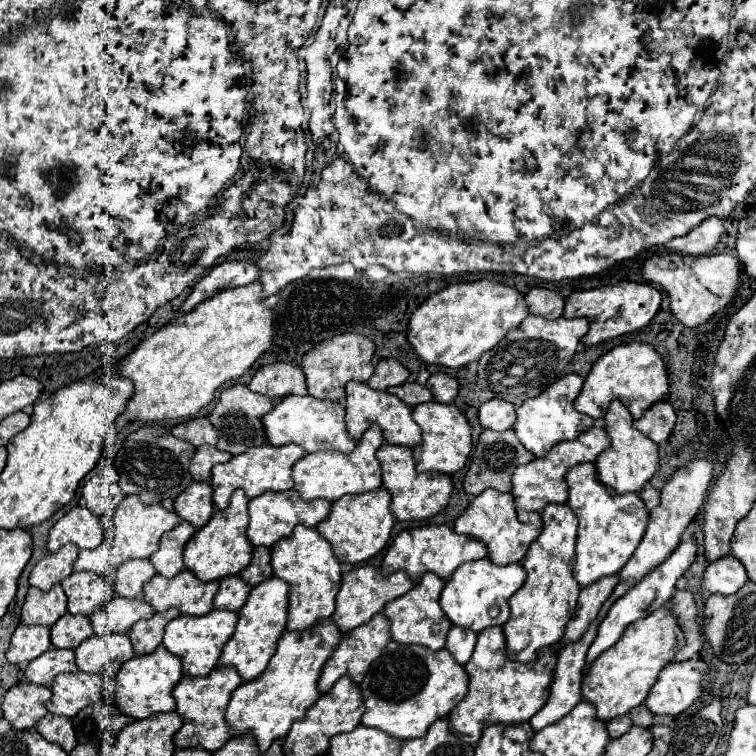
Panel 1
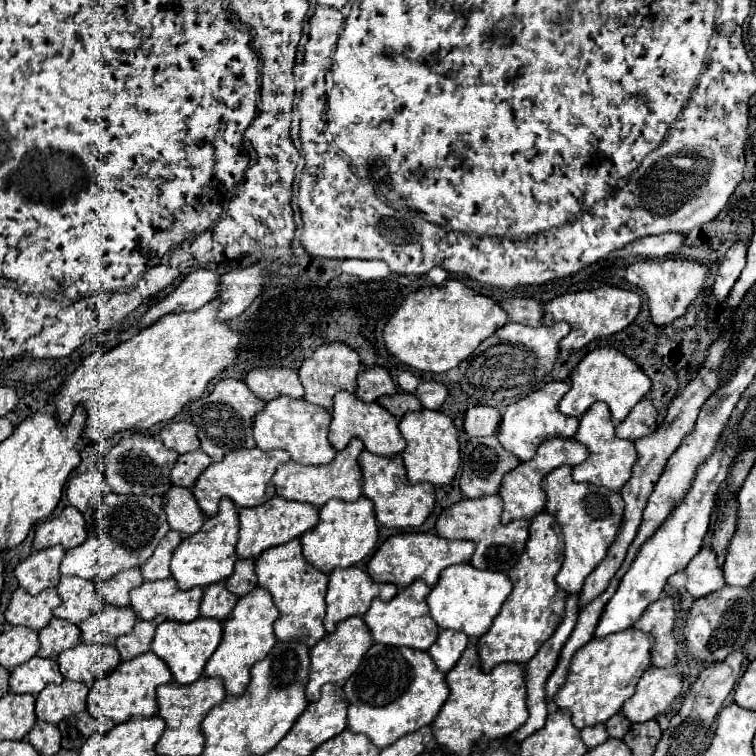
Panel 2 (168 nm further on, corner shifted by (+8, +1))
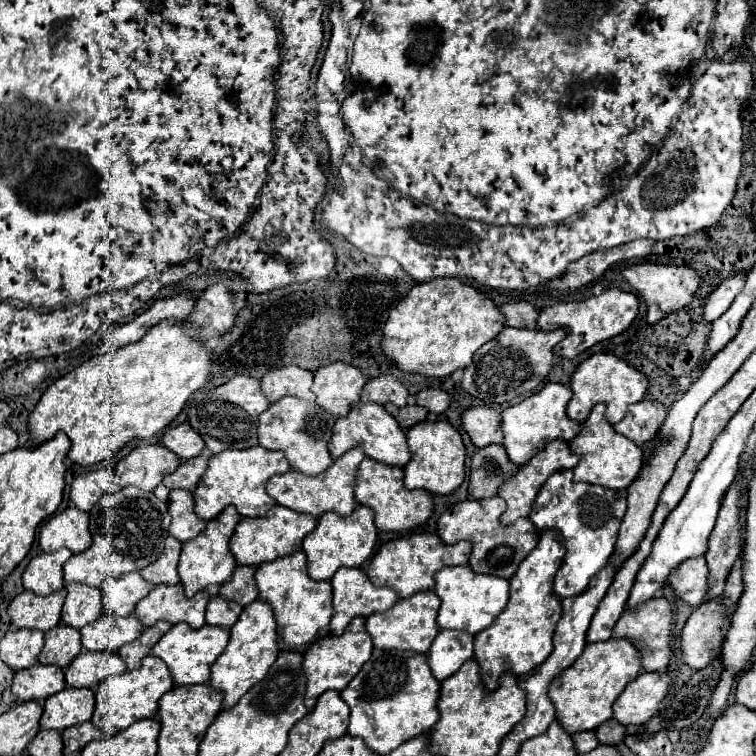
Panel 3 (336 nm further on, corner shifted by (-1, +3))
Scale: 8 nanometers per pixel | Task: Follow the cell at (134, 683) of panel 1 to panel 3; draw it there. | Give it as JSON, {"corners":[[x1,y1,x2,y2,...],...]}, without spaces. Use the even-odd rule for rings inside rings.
{"corners":[[147,655,141,661,141,667,137,671,125,671,121,675,101,681,101,687,95,699,95,713,91,721,109,735,121,729,127,729,133,721,155,717,159,709,159,699,169,689,173,689,173,677,169,673,169,667,159,657]]}

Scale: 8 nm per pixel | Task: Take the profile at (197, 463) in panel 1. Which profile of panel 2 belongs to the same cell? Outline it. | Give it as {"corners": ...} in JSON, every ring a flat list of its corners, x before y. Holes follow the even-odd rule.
{"corners":[[196,449,188,455,180,455,176,465,170,471,170,481,172,485,180,485,180,487,192,487,198,479,198,475,212,463,212,459,208,455,204,455,204,451]]}

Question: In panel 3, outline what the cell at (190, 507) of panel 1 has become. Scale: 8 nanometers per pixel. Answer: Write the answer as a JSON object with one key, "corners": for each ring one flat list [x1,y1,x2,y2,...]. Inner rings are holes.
{"corners":[[175,489,169,495,169,513,171,513,171,527,169,533,179,541,189,541,203,533,205,521,195,513,193,493,185,489]]}

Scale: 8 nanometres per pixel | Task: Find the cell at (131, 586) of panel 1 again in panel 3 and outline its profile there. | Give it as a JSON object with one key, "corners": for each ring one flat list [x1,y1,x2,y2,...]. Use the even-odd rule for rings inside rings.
{"corners":[[133,571,119,579,105,581,105,585,101,587,101,593,103,593,105,607,109,611,113,611,115,615,127,617,135,611,135,605,139,603,139,599,143,599,151,589,153,585,145,581,139,571]]}

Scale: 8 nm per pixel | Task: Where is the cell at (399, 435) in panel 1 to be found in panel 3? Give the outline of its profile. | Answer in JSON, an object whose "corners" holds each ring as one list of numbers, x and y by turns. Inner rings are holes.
{"corners":[[377,403,351,405,349,413,345,417,337,419,337,423,333,425,333,435,329,441,329,451,333,457,341,457,345,451,349,451,351,447,357,447,357,445,361,445,365,449,367,457,387,463,387,465,405,467,411,459,405,433,397,425,397,419,391,413,387,413,383,405,377,405]]}

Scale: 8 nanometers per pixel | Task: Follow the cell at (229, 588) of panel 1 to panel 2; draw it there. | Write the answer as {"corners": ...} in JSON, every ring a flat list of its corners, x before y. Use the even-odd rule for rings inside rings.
{"corners":[[222,583,208,585,204,589,204,597,202,597,202,605,200,605,200,615,224,621,230,615,230,611,236,605,236,601,238,601,236,595,226,591,226,587,222,587]]}

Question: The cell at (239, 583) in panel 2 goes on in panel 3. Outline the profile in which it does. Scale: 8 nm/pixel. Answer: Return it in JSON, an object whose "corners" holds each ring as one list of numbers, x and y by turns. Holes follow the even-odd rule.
{"corners":[[239,565,231,577,231,581,223,583,221,591,219,591,221,597,225,599,231,599,239,605,249,605,253,603,259,593,257,593,257,581,255,581,255,567,245,567,245,565]]}

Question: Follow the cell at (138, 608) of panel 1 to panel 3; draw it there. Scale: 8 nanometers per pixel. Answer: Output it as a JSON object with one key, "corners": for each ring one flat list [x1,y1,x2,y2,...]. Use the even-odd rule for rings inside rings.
{"corners":[[103,613,97,621,81,629,81,639,87,651,117,651,121,645,137,639,141,631,143,623,133,615,113,617]]}

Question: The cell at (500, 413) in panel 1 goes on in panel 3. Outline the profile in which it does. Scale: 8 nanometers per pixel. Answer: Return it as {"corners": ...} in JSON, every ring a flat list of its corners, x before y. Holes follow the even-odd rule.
{"corners":[[473,407,463,413,463,429,477,447,501,443,501,411,489,407]]}

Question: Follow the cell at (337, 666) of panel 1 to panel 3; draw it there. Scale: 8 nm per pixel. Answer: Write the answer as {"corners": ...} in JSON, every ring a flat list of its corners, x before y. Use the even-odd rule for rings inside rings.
{"corners":[[355,617,343,635,327,635,321,641,315,641,305,653,303,659,303,671,307,673,307,693,305,693,305,705,307,709,313,709,317,697,329,689,341,691,349,681,359,673,361,665,371,657,373,651,373,641,365,629,365,619]]}

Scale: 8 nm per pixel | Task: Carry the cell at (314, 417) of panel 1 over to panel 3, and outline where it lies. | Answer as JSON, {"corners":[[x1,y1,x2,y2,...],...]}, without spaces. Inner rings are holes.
{"corners":[[283,397,271,403,269,409,265,409,259,415,259,429,257,429,259,445,265,449,283,451,291,463,291,469,297,469,305,475,317,475,335,461,327,447,333,423,335,417,325,409,321,409,317,403,297,397]]}

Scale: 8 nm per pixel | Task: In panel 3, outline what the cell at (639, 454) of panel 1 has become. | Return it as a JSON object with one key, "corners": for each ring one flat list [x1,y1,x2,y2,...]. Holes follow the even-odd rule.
{"corners":[[595,405,587,421,581,423,581,431,577,433,577,437,569,443,571,451,581,455,579,465,573,469,575,481,603,485,609,489,627,489,641,471,643,449,637,443,631,443,627,437,621,437,617,431,613,431,613,425,605,419,605,411,607,405]]}

